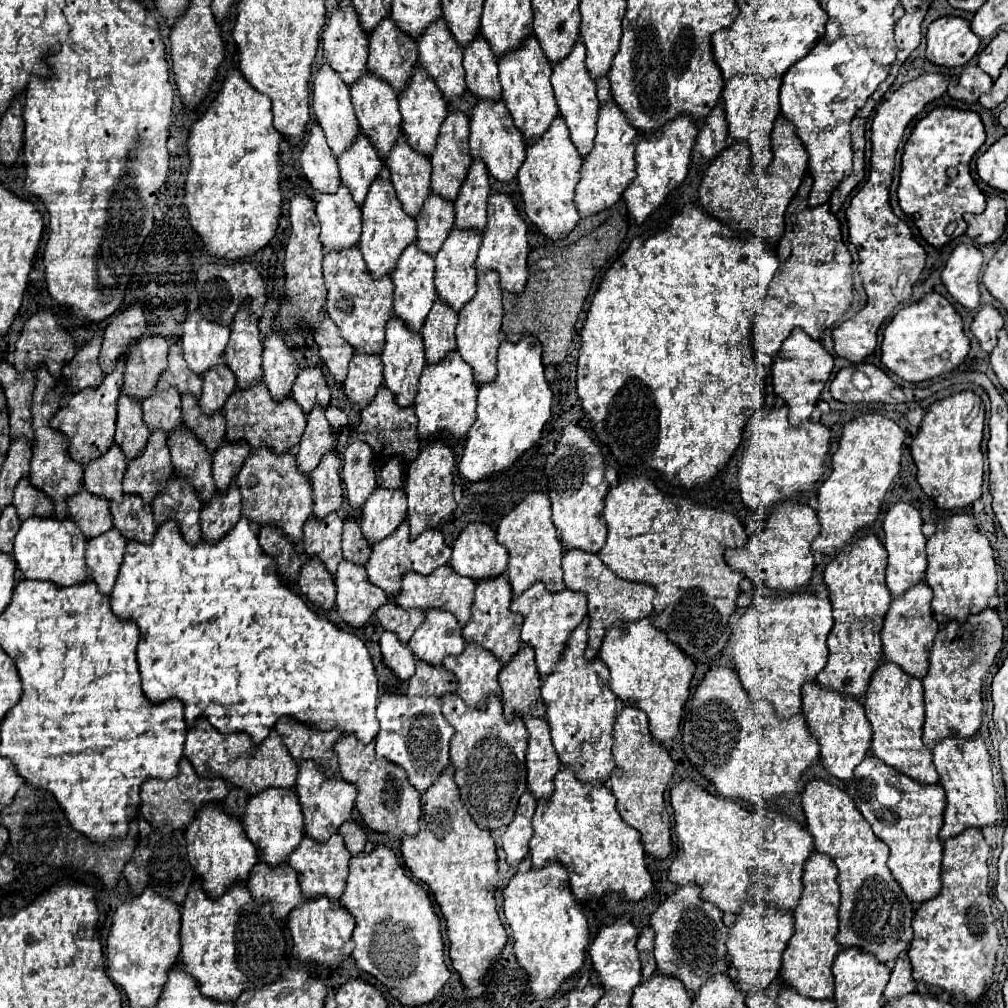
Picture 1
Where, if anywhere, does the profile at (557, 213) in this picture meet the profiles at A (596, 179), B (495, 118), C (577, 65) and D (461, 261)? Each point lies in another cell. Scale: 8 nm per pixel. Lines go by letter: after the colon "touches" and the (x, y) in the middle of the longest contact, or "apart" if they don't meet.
A: touches (575, 188)
B: touches (522, 163)
C: touches (570, 137)
D: apart

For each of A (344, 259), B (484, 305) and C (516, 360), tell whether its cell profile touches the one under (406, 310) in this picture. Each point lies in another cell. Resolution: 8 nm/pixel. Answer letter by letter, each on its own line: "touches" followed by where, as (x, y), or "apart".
A: touches (392, 296)
B: apart
C: apart

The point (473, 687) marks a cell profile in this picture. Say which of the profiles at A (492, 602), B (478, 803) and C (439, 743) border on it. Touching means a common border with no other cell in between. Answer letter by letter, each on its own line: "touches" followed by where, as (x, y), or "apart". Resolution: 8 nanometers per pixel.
A: touches (487, 651)
B: touches (476, 707)
C: apart

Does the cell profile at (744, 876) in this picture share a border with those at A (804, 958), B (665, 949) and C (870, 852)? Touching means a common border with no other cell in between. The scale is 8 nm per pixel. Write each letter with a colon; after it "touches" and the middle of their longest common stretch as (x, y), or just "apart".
A: touches (802, 881)
B: touches (701, 896)
C: touches (811, 837)

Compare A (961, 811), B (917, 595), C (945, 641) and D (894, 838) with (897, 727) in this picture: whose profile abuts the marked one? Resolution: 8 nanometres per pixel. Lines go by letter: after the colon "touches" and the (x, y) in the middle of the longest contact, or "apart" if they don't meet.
A: touches (935, 766)
B: touches (903, 669)
C: touches (924, 718)
D: touches (900, 771)

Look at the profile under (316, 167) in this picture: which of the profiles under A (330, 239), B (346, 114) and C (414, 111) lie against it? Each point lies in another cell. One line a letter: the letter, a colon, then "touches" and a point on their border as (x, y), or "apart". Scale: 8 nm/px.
A: touches (331, 193)
B: touches (325, 138)
C: apart

